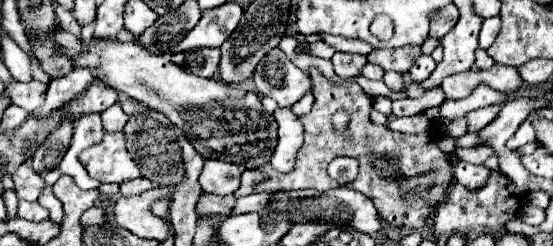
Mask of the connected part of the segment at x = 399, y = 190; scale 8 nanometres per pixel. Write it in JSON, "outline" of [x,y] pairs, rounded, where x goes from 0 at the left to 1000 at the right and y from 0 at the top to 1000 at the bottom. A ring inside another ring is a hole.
{"outline":[[[564,276],[561,309],[568,333],[571,407],[564,455],[542,480],[550,512],[550,577],[535,626],[535,675],[528,699],[510,707],[495,691],[488,667],[477,667],[470,683],[477,732],[463,748],[459,780],[524,776],[542,764],[590,780],[597,764],[615,764],[615,748],[593,715],[590,683],[600,659],[600,642],[633,634],[647,650],[651,699],[640,740],[626,748],[626,764],[647,772],[658,797],[665,797],[684,846],[691,894],[720,927],[759,935],[767,902],[785,870],[792,821],[807,813],[807,772],[821,740],[821,699],[814,675],[817,626],[799,618],[792,602],[796,545],[778,528],[763,545],[723,545],[709,537],[702,512],[680,512],[669,488],[669,390],[644,333],[608,341],[600,325],[590,325],[575,276]],[[615,439],[633,455],[637,496],[622,545],[608,553],[597,488],[600,455]]]}

